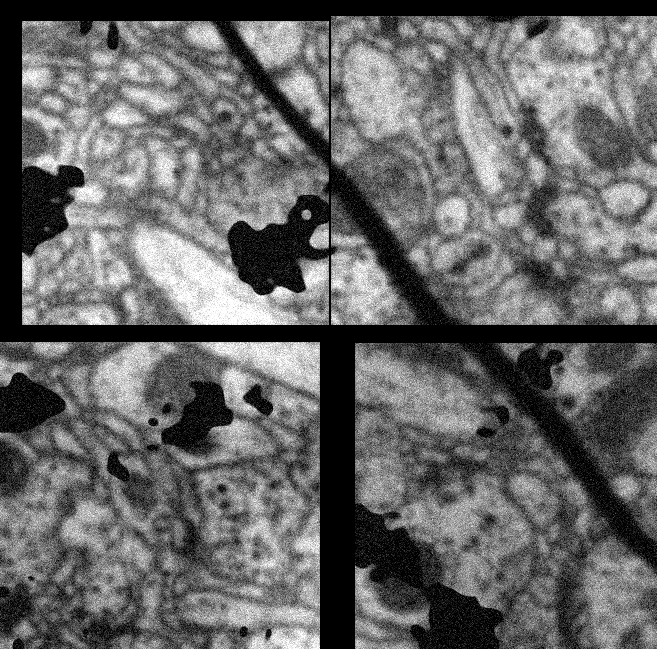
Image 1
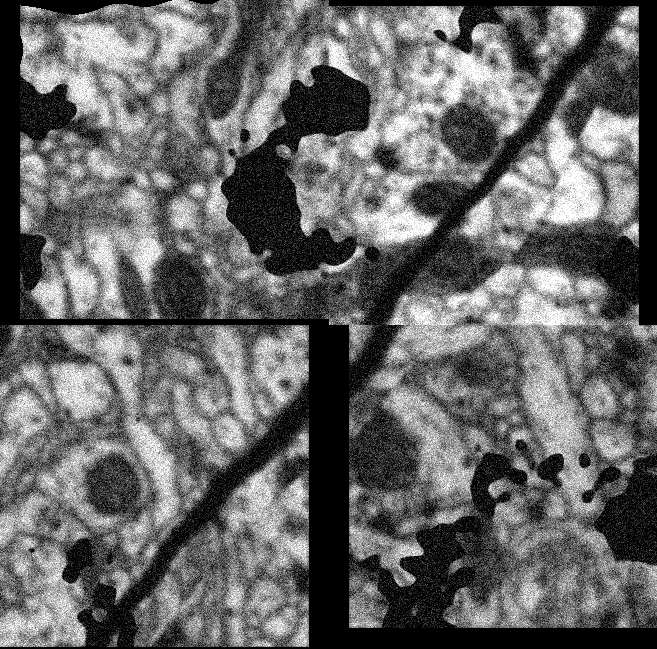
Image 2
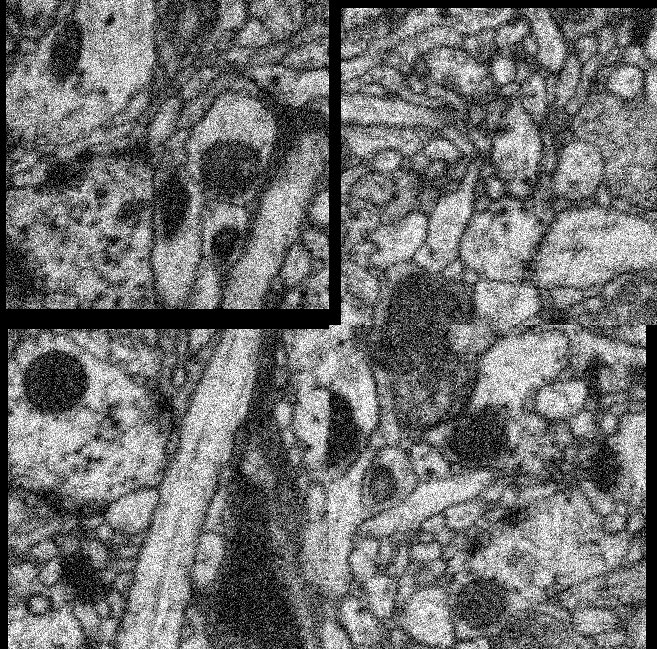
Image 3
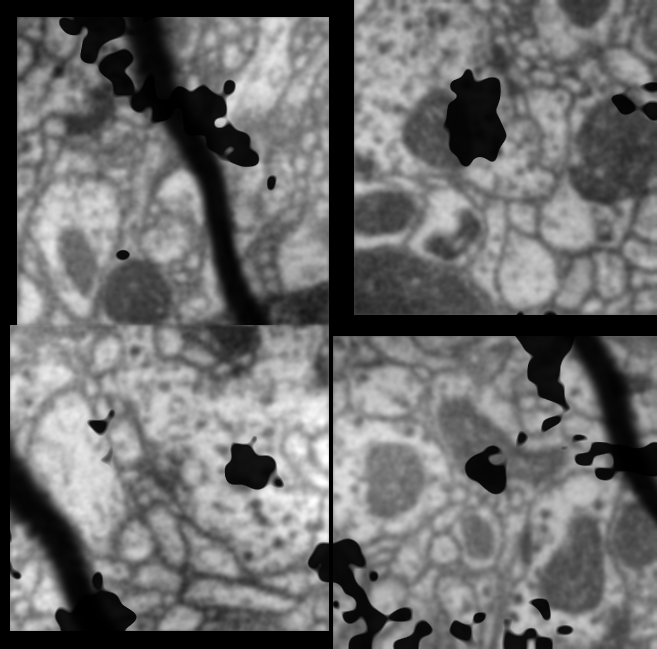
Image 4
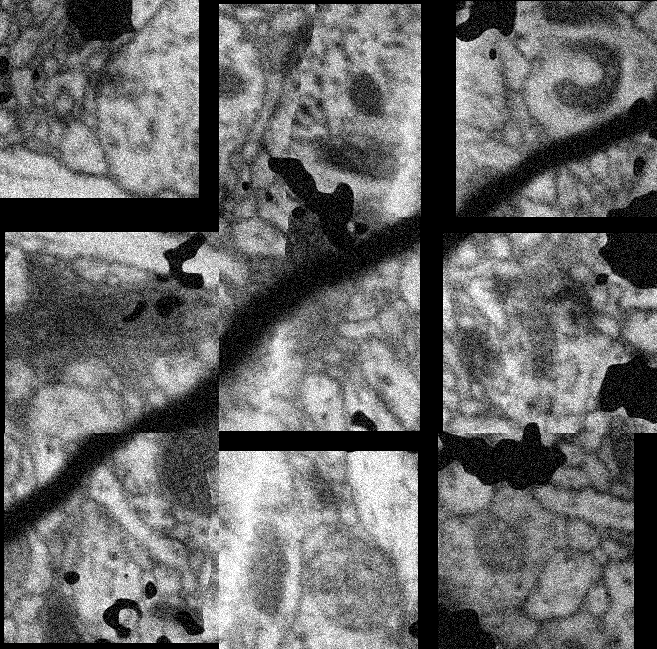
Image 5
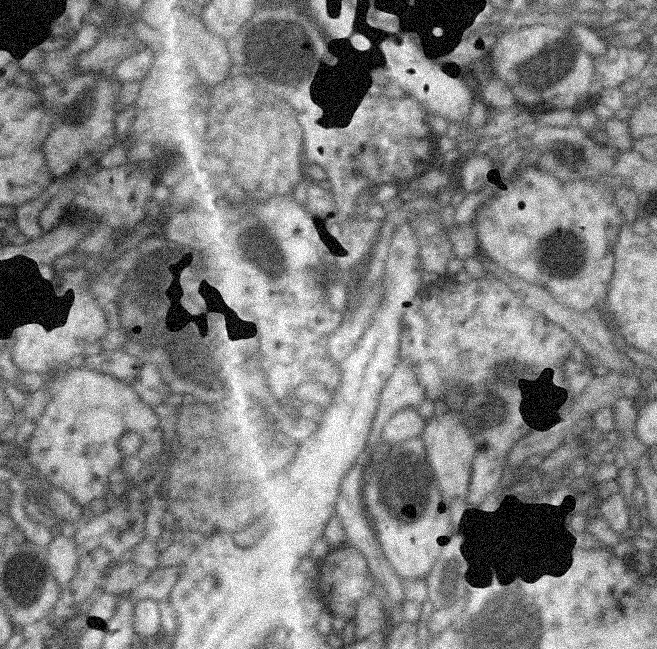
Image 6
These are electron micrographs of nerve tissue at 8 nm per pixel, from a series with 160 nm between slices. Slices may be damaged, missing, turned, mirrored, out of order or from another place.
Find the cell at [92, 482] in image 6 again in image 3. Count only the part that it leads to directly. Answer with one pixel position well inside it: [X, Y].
[498, 242]

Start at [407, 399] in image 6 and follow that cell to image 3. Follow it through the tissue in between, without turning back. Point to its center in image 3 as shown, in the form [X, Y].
[205, 298]

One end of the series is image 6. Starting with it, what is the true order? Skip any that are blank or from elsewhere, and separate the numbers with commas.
6, 1, 3, 5, 2, 4

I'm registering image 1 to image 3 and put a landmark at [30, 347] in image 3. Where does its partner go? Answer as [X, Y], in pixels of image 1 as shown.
[369, 603]

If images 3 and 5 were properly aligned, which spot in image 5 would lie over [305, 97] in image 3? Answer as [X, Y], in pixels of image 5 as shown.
[537, 211]

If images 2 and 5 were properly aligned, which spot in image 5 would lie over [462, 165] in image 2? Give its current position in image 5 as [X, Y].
[351, 120]

